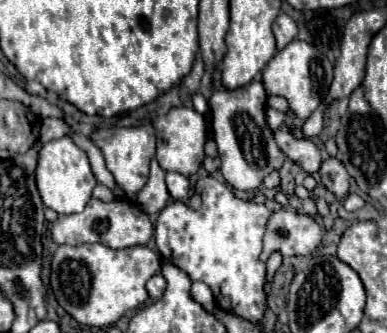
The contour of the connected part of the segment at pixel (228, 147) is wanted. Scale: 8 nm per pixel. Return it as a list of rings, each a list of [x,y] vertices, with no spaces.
[[[251,81],[247,87],[241,89],[221,89],[213,91],[209,97],[211,107],[211,121],[213,121],[213,135],[219,147],[221,159],[221,173],[223,179],[239,189],[239,191],[259,191],[263,189],[263,179],[273,171],[281,169],[285,155],[277,147],[273,131],[265,121],[267,109],[267,95],[261,81]]]

